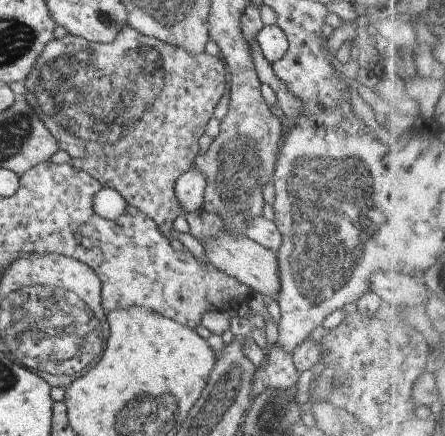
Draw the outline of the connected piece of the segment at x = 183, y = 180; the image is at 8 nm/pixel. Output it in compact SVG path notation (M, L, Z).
M191 166L175 180L174 194L184 214L194 213L195 210L199 210L203 202L205 186L204 176Z

